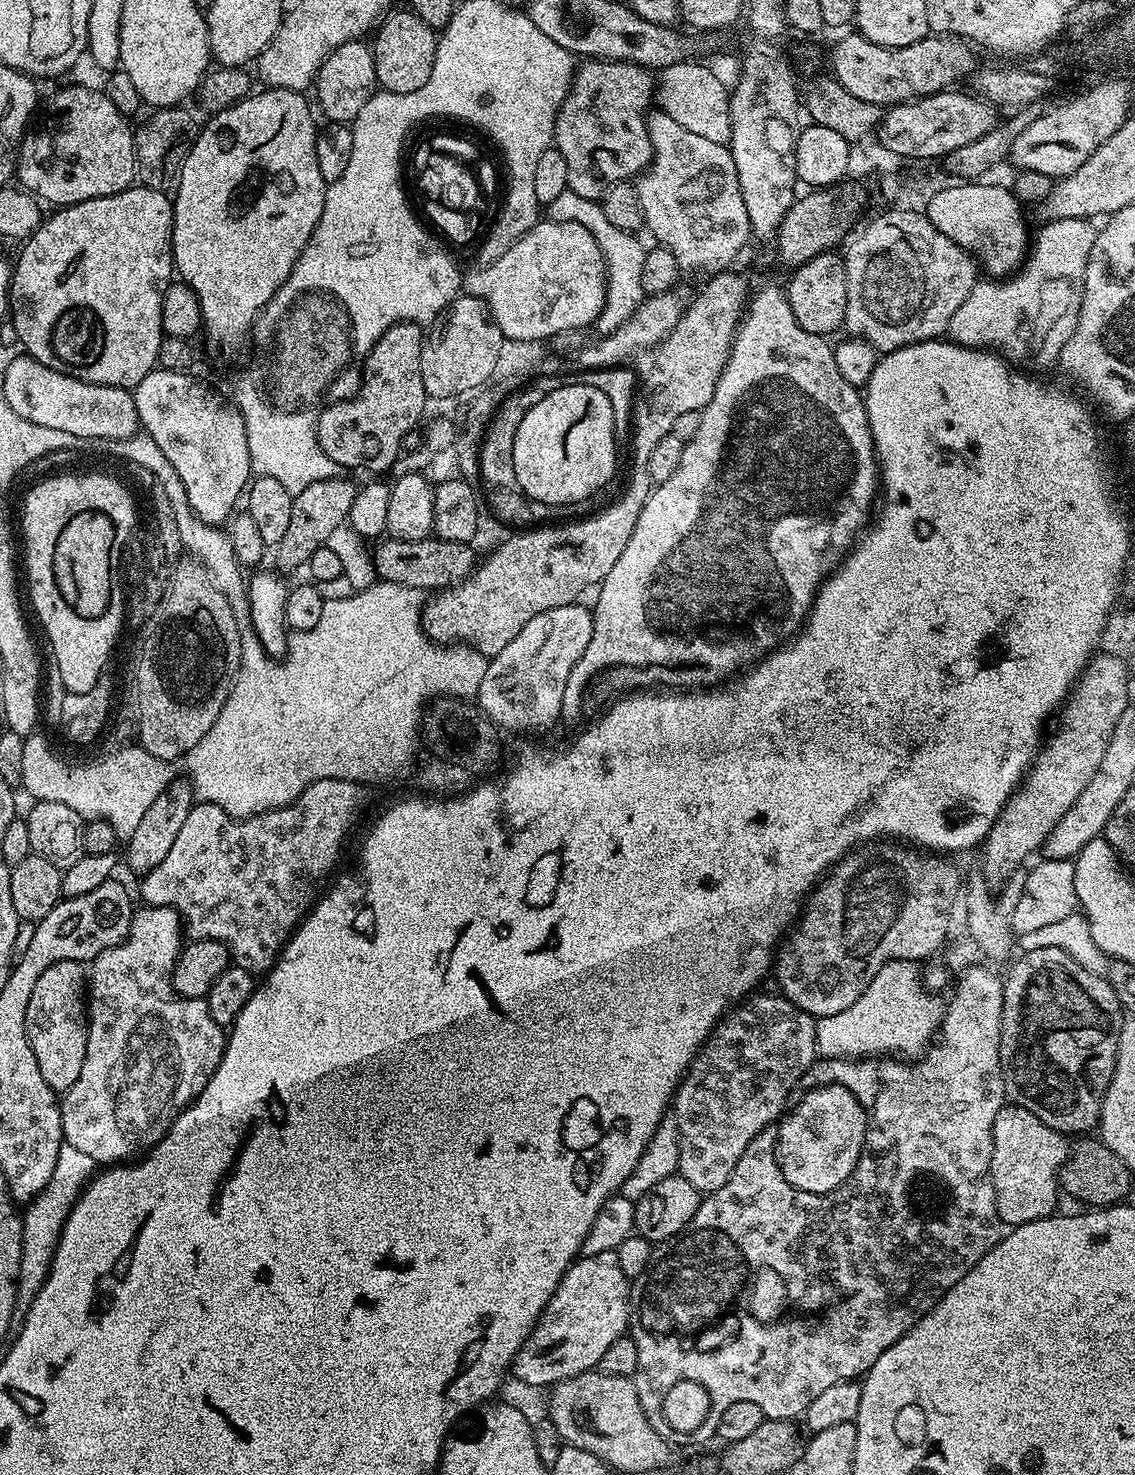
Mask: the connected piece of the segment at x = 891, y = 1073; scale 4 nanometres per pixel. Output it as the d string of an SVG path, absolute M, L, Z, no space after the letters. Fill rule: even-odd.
M974 963L959 973L960 985L957 986L956 993L949 1000L946 1000L939 1029L931 1041L930 1047L920 1059L910 1063L890 1056L849 1058L847 1060L820 1058L801 1076L799 1083L799 1087L804 1090L828 1084L838 1084L852 1092L853 1096L867 1110L869 1119L877 1123L877 1127L892 1128L892 1124L896 1124L896 1128L904 1128L904 1180L912 1180L912 1192L928 1192L928 1216L932 1216L932 1224L936 1224L936 1288L953 1288L1006 1235L1006 1225L998 1218L990 1172L994 1117L1006 1103L1004 1071L1000 1065L1000 1023L1004 1009L1004 981L1001 973L999 975L984 967L983 963Z

